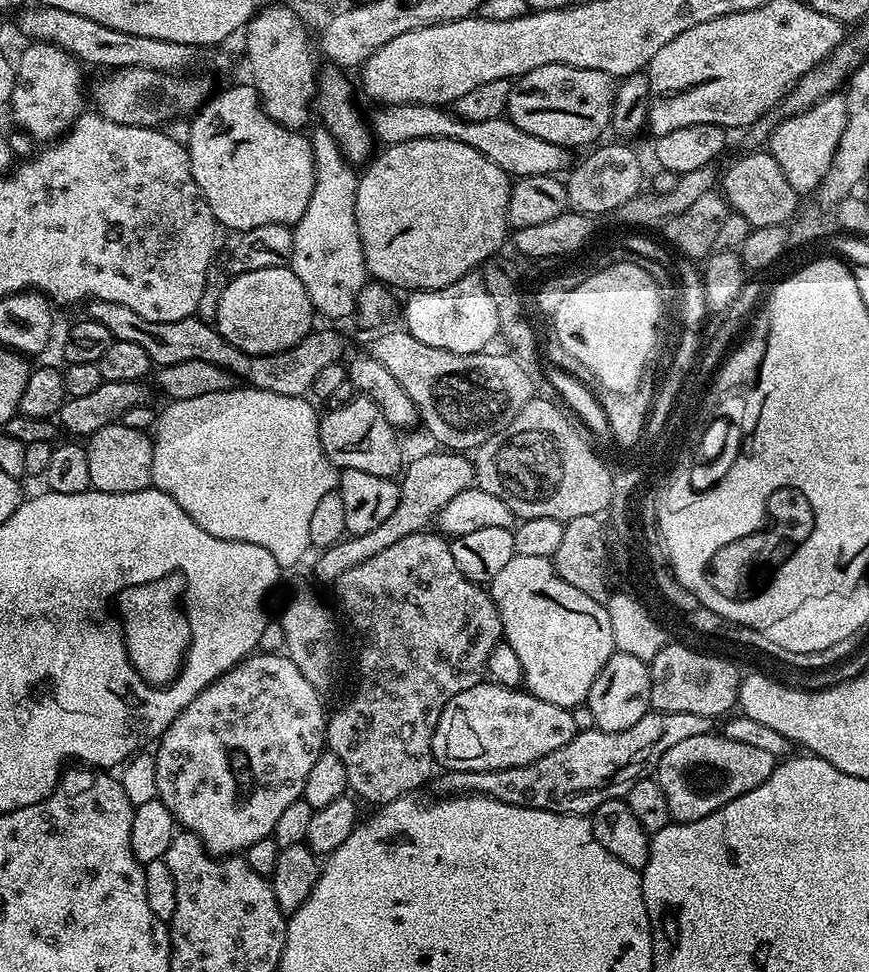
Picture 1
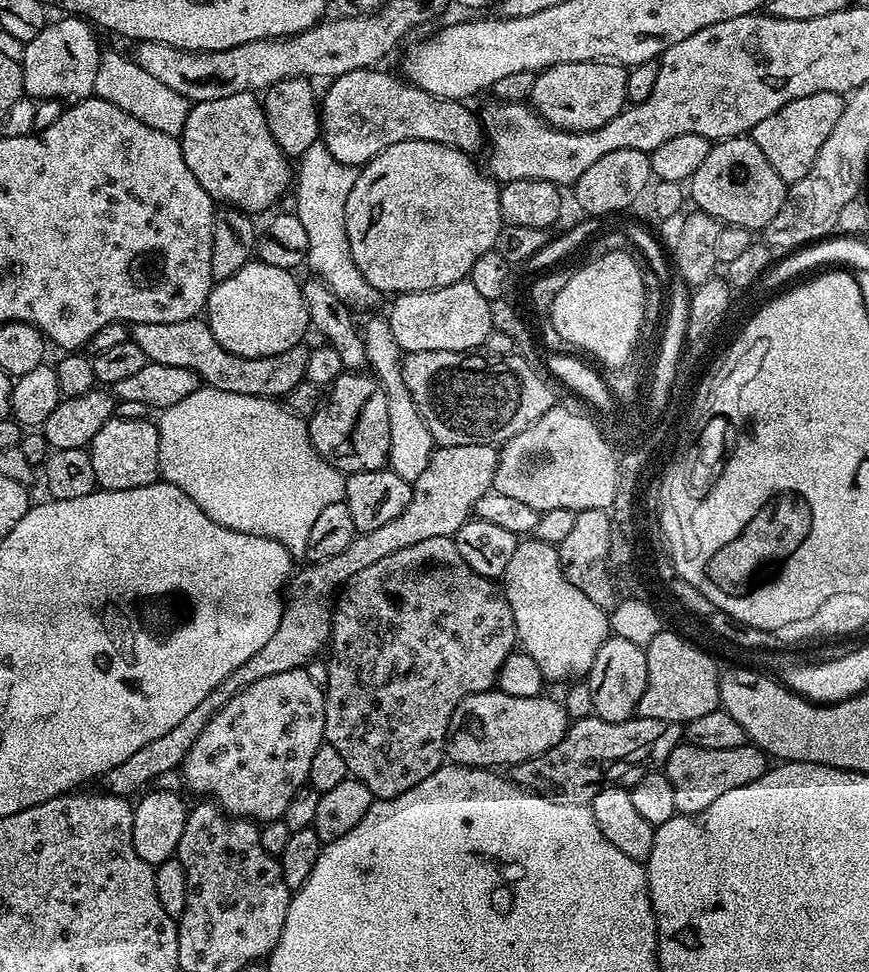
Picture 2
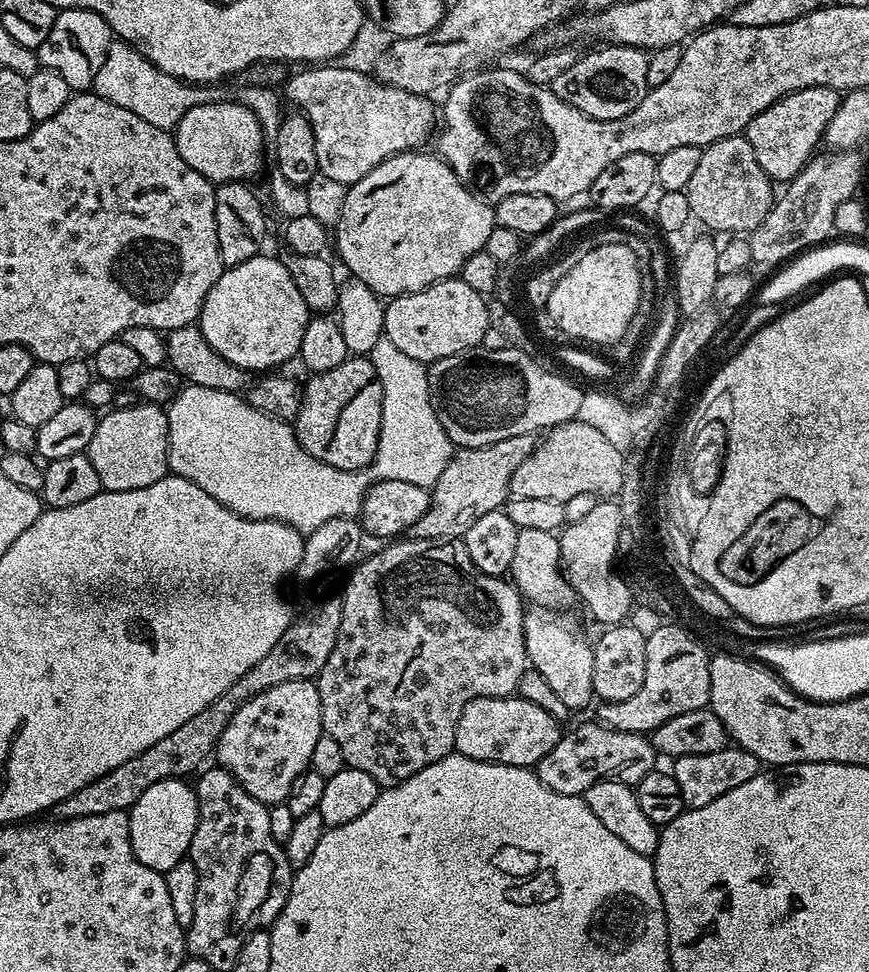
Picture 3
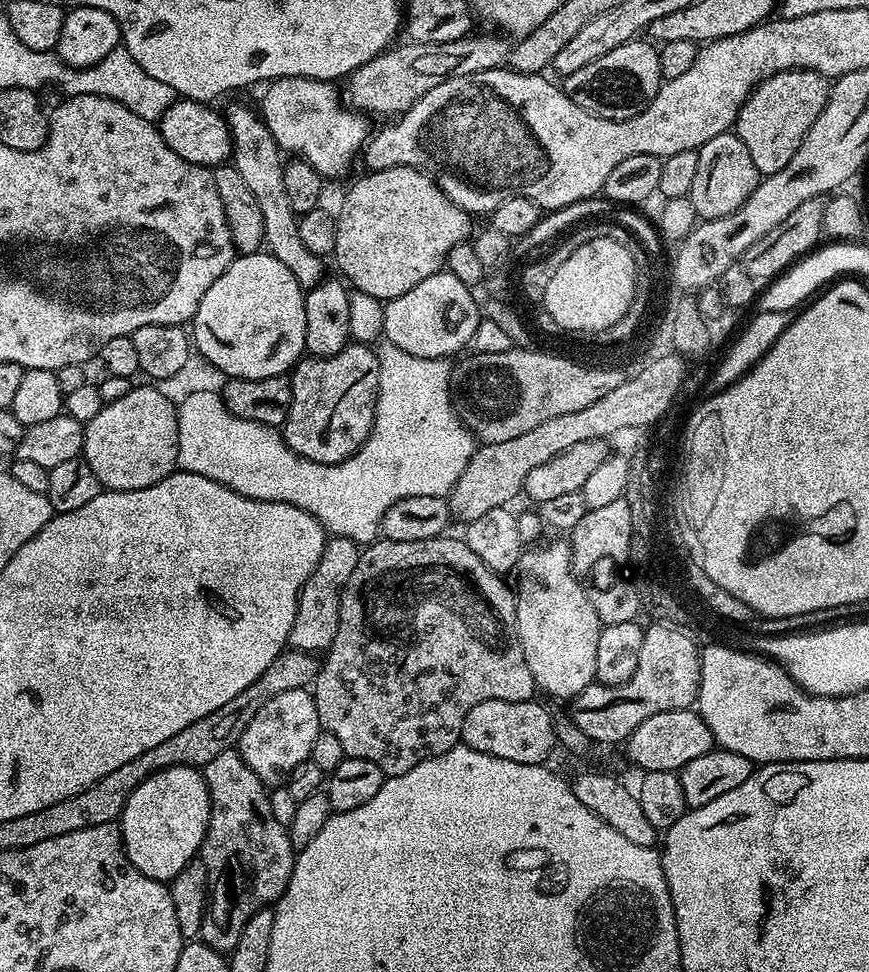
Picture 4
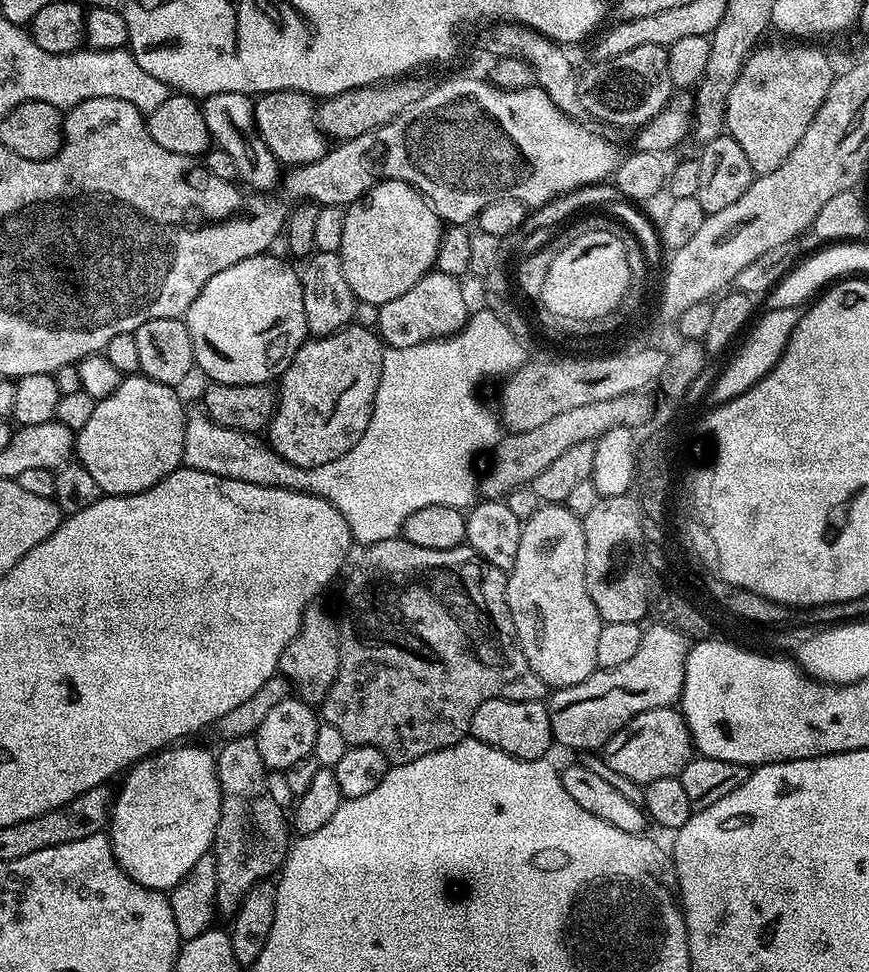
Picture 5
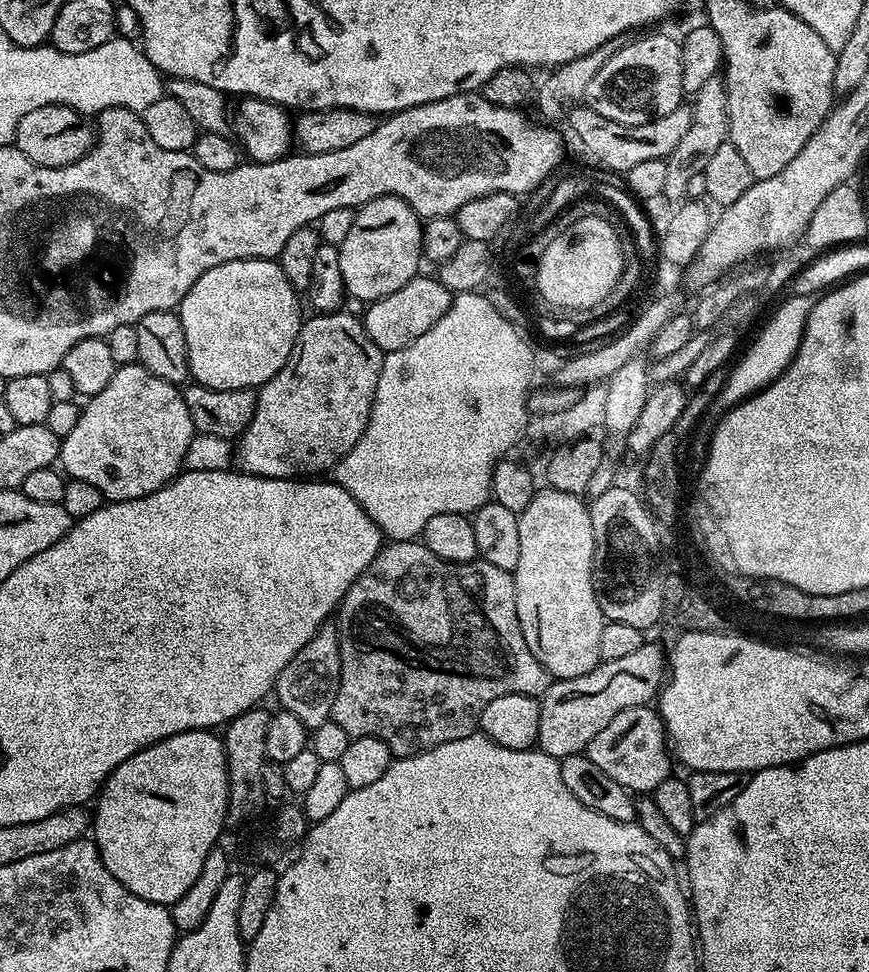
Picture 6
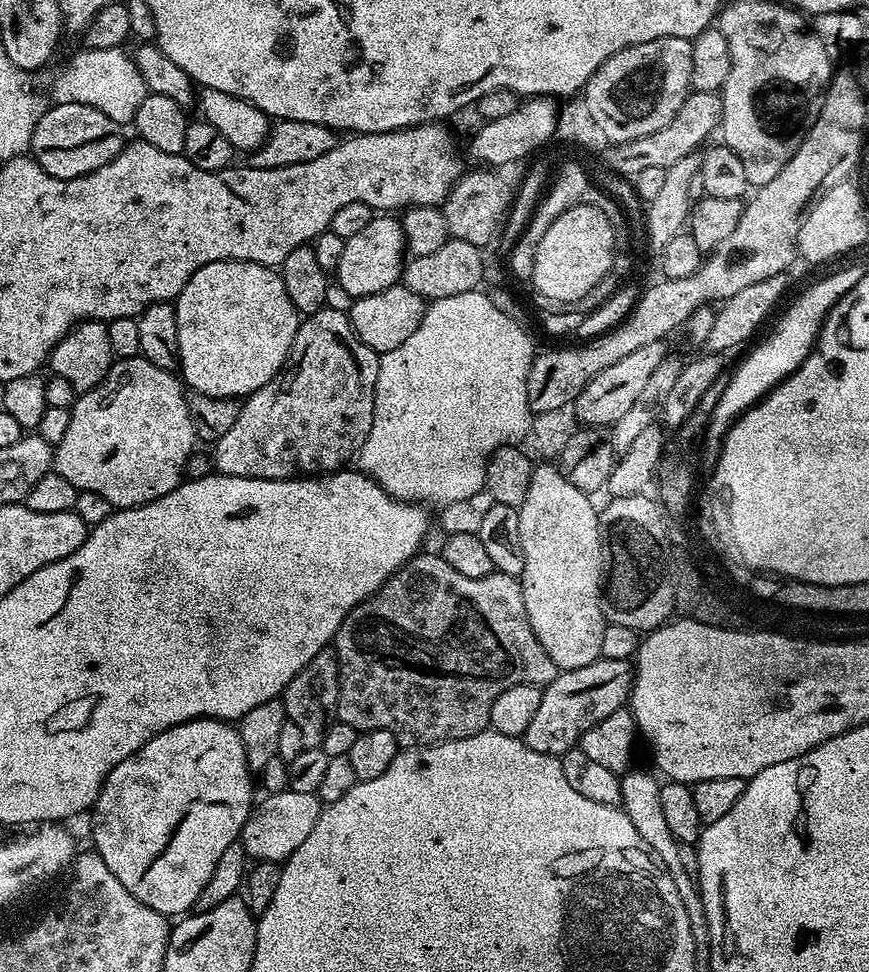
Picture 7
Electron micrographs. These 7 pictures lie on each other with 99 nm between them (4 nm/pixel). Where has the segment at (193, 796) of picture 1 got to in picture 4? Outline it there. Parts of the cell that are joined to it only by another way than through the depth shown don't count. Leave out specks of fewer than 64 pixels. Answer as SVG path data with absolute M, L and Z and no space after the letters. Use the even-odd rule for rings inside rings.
M308 688L286 690L286 694L278 694L278 698L270 698L254 718L250 718L250 726L240 736L238 751L241 758L258 774L258 778L266 786L280 786L288 779L288 775L298 766L298 762L309 759L314 750L314 738L322 731L316 697Z

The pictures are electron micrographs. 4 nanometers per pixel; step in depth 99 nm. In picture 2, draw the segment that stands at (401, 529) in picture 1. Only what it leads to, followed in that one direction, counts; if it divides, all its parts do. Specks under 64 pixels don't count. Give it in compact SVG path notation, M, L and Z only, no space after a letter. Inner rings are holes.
M490 444L437 447L426 470L422 470L422 474L411 481L410 506L406 506L398 518L386 522L386 526L357 532L350 546L334 554L334 558L305 563L305 568L301 572L299 569L287 585L284 613L278 622L278 630L274 630L266 646L262 646L258 654L250 656L245 664L240 664L238 670L209 688L206 698L202 698L202 702L198 702L198 706L194 706L194 710L190 710L190 714L186 714L186 718L182 718L174 730L162 734L162 738L154 738L154 742L130 754L126 762L110 769L102 778L103 791L110 796L135 797L151 776L164 776L183 765L185 754L190 746L194 746L198 734L202 734L206 722L210 722L214 714L218 714L218 710L230 702L235 692L258 682L258 678L268 678L270 674L282 674L282 670L308 666L323 648L325 651L332 639L332 609L336 606L341 588L350 582L350 578L354 578L358 570L366 570L366 566L374 566L374 562L390 558L390 554L398 554L398 550L404 550L414 543L443 536L455 537L458 529L473 515L478 500L493 491L492 483L499 461L499 451Z

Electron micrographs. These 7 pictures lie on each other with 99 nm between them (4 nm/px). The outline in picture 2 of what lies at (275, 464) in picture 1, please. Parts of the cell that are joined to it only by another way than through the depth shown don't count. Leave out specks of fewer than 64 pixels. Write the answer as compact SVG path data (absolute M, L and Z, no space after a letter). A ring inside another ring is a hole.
M207 386L190 394L190 398L182 398L182 402L174 402L174 406L163 409L159 416L158 458L163 483L178 486L178 490L198 502L200 509L218 522L218 526L277 540L286 546L292 557L307 557L306 542L310 538L310 529L326 506L334 506L334 502L344 499L346 476L314 450L305 417L296 415L283 403L267 396L226 394L226 390ZM240 408L248 408L248 416L240 412ZM247 420L248 432L240 428L240 424ZM247 472L248 520L240 520L240 476Z

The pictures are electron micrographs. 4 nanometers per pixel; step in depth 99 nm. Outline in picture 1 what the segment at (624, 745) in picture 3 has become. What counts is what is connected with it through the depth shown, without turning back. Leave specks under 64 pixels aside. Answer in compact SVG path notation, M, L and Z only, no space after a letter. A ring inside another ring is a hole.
M650 710L639 722L634 722L630 730L604 732L594 727L577 732L566 746L558 746L558 750L550 750L550 754L526 766L465 772L444 770L435 777L434 785L440 794L489 796L510 806L561 812L567 816L588 816L602 806L602 802L627 797L636 780L655 773L670 746L678 746L678 742L686 742L686 738L709 735L713 731L712 724L711 716Z

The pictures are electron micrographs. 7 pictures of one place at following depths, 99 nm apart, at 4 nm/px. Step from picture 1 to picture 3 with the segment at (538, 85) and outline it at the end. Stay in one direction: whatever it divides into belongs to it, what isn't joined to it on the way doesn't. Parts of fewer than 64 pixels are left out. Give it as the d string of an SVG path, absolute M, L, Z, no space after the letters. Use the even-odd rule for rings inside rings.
M608 44L600 46L597 52L588 52L581 55L570 66L570 70L558 74L550 86L552 92L562 98L574 110L586 114L595 120L613 120L630 114L642 102L648 92L646 82L646 66L648 52L642 48L626 46L625 44Z

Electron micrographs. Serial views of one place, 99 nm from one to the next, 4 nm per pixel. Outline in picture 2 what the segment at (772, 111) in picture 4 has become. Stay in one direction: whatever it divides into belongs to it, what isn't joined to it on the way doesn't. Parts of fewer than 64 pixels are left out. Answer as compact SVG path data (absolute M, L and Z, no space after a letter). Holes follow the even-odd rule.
M819 92L806 94L806 98L794 98L794 102L786 102L770 118L762 118L758 126L750 133L752 141L766 154L766 162L778 170L778 178L791 185L798 182L810 170L814 158L818 158L818 150L822 150L822 142L830 138L830 130L842 118L845 97L838 92Z

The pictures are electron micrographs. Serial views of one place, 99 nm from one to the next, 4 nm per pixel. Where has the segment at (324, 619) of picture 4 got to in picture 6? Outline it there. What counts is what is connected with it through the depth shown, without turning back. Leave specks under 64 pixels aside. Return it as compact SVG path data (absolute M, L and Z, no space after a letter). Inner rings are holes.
M325 626L316 631L314 638L310 638L310 642L306 642L306 646L302 646L294 658L290 658L286 670L282 670L276 680L274 696L280 699L279 707L283 711L297 716L305 728L311 730L322 726L322 722L331 717L339 685L340 633L335 627Z

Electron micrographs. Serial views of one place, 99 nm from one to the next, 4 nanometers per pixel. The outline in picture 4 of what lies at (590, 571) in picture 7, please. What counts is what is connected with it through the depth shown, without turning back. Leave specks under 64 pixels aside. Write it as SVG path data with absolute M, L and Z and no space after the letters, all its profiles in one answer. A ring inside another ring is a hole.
M567 539L547 540L533 543L520 554L520 577L514 583L514 635L520 641L526 666L530 666L530 674L534 674L537 689L568 702L596 680L594 661L598 655L598 634L602 625L598 614L594 614L594 606L590 606L590 598L586 598L576 575L572 573L571 543Z

